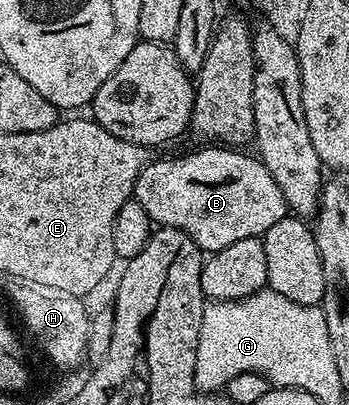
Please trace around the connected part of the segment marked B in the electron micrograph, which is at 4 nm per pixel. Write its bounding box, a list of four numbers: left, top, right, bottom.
[134,145,290,253]

